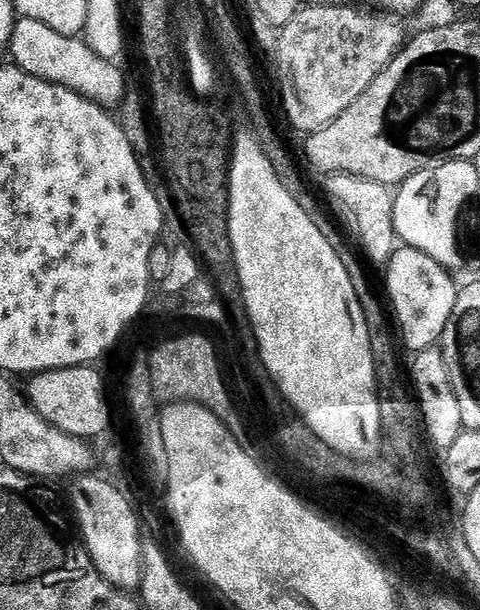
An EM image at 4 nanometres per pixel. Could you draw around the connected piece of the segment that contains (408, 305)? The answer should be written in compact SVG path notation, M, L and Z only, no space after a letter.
M401 245L386 263L388 280L386 288L396 318L400 324L405 346L417 354L435 347L449 323L454 303L459 294L453 275L444 270L426 252L418 252L412 246Z

